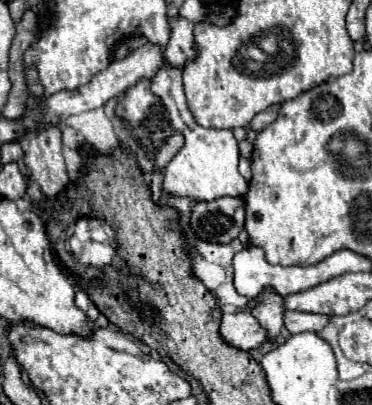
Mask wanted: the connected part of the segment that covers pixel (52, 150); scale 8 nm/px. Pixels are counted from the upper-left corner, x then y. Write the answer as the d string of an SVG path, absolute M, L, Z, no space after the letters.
M42 127L38 133L28 133L20 139L24 149L24 167L28 179L40 185L46 199L56 199L70 185L64 157L62 133L58 127Z

